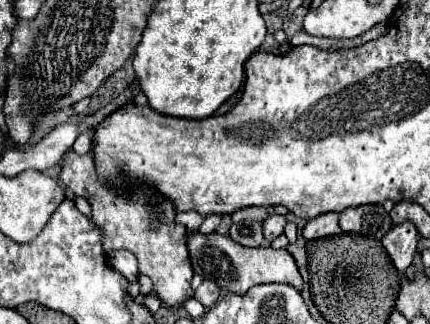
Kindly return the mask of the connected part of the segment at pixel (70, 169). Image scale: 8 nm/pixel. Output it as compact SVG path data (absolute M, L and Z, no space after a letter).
M72 150L66 152L62 158L62 172L60 180L66 188L70 188L76 196L82 196L92 206L92 222L102 232L102 244L104 250L130 250L138 260L140 274L146 274L154 282L154 292L160 298L162 304L168 308L176 308L182 304L182 300L188 300L194 296L194 290L190 288L192 282L192 264L186 248L186 228L182 224L174 222L176 210L172 202L162 198L152 188L140 188L136 190L130 200L122 194L112 192L106 188L96 174L92 152L78 156Z

